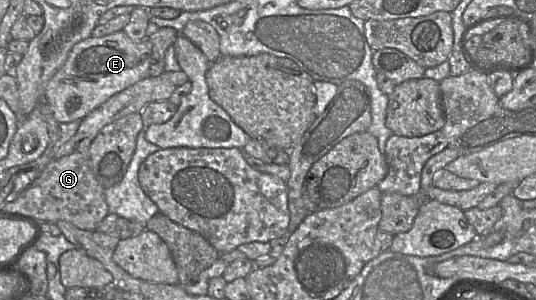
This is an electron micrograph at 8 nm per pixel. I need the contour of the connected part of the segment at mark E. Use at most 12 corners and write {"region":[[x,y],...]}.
{"region":[[123,30],[72,47],[43,99],[82,120],[149,77],[151,46]]}

